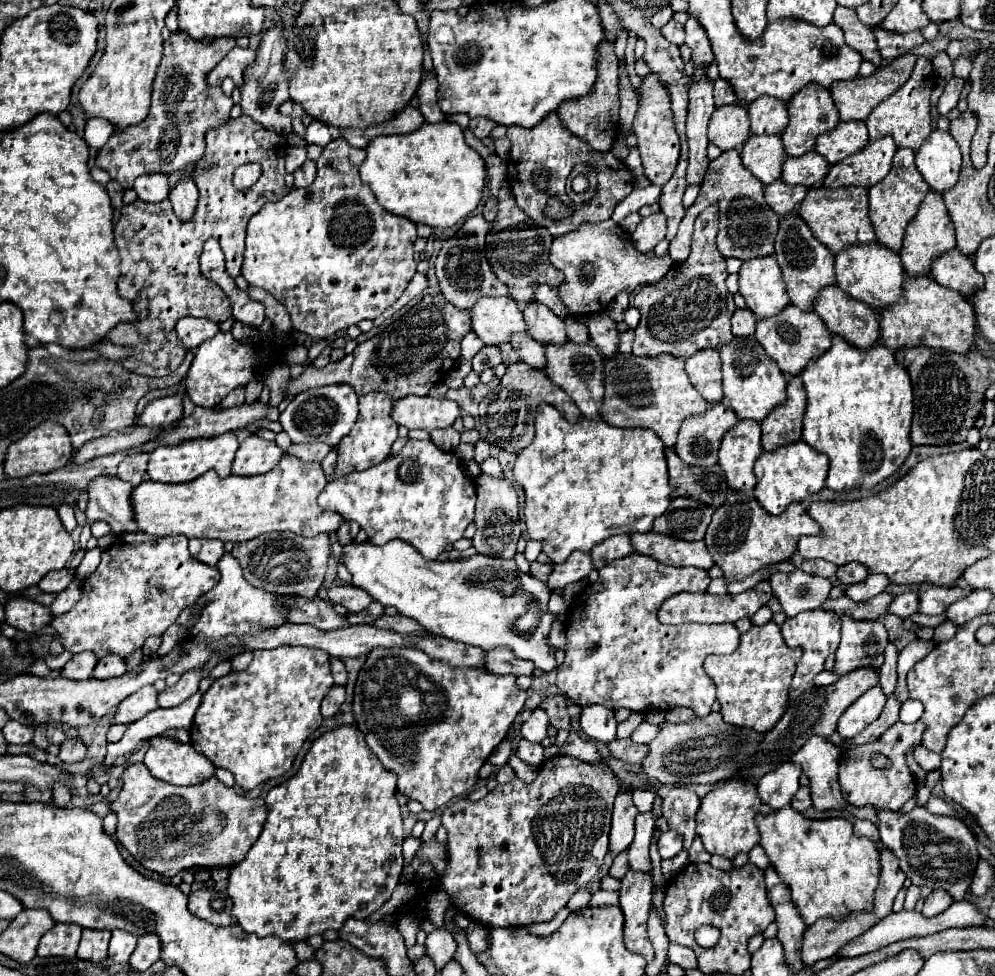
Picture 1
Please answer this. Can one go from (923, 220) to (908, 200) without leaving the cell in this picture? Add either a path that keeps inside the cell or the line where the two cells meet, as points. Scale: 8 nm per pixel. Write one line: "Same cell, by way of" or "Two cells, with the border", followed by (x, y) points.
Two cells, with the border (899, 252), (902, 248), (906, 227), (918, 212), (920, 203), (922, 203), (930, 189)

